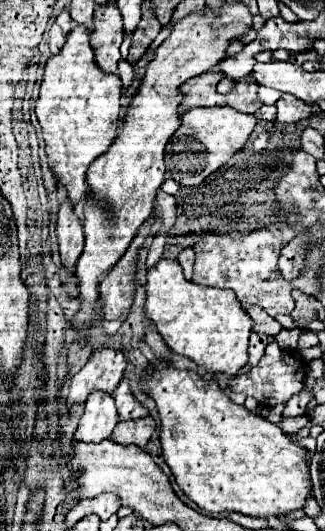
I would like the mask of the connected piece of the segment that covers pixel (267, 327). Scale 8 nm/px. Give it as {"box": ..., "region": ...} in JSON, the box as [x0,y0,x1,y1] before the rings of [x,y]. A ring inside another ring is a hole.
{"box":[246,307,282,335],"region":[[[248,307],[246,313],[256,323],[254,325],[254,333],[264,333],[264,335],[278,335],[280,333],[282,325],[274,317],[270,317],[264,309],[260,309],[260,307]]]}

